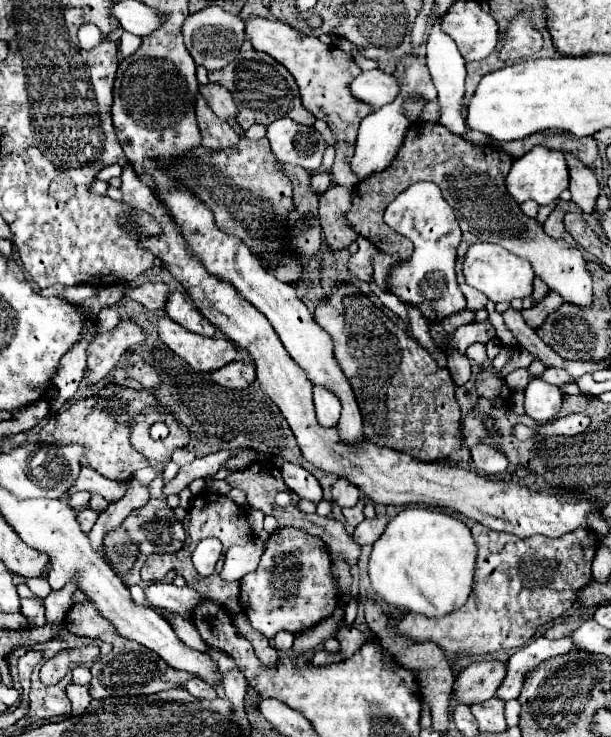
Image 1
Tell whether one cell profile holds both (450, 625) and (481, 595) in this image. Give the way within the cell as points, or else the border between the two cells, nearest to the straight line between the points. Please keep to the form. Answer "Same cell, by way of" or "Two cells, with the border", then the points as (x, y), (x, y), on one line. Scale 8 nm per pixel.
Same cell, by way of (480, 615)

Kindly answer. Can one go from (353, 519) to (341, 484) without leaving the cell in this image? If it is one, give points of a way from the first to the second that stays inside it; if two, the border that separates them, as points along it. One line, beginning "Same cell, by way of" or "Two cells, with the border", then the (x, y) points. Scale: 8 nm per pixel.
Two cells, with the border (342, 509), (354, 507), (354, 505), (358, 503), (359, 498), (362, 496)

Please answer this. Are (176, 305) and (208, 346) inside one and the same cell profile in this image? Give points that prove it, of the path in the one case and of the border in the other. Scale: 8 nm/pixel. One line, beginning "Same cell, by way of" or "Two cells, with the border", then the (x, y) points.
Two cells, with the border (165, 316), (170, 317), (172, 321), (179, 323), (184, 329), (188, 329), (192, 333), (205, 335), (206, 337), (214, 336)

